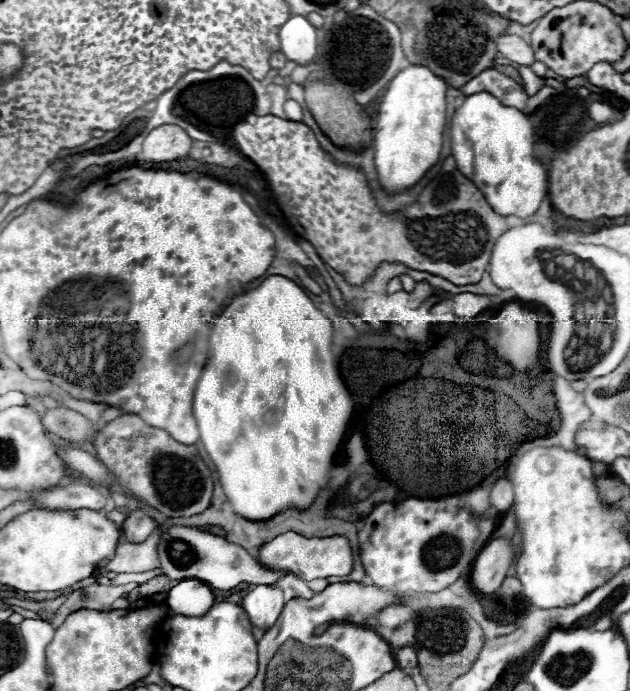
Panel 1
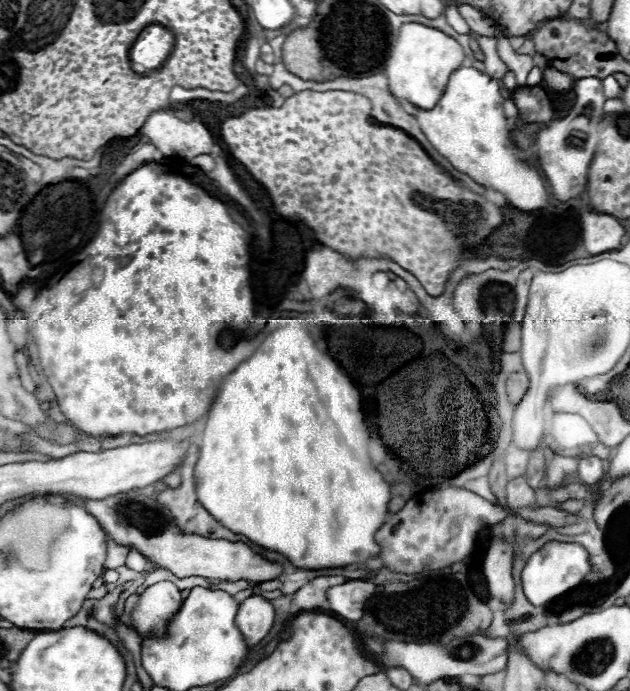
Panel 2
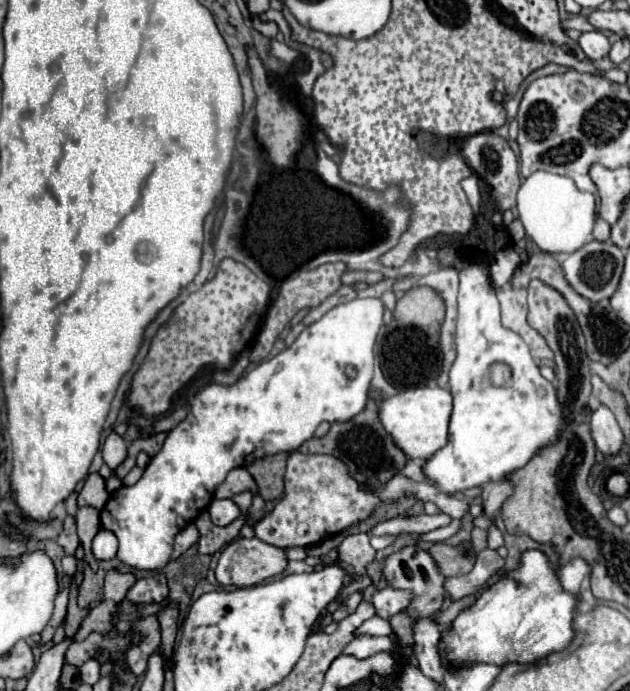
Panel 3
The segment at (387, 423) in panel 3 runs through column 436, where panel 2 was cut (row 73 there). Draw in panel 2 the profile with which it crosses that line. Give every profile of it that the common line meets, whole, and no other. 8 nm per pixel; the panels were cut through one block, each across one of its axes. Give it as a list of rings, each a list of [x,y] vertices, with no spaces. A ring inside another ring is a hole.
[[[406,22],[400,26],[398,38],[386,60],[390,92],[394,94],[394,98],[408,100],[418,108],[434,108],[442,94],[442,88],[446,86],[446,80],[450,78],[450,72],[454,72],[454,68],[458,68],[462,60],[464,50],[454,38],[426,24]]]

